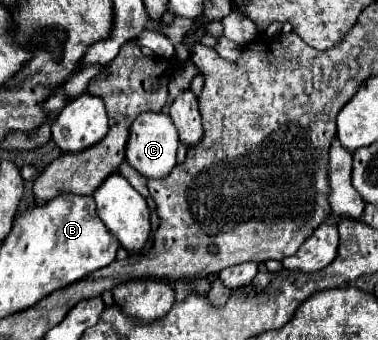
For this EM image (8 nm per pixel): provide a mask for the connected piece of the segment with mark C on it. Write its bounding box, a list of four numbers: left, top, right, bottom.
[125,111,179,177]

